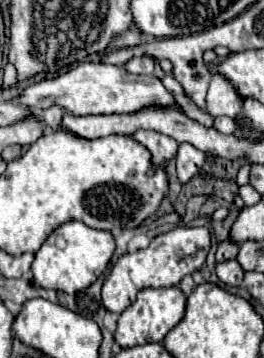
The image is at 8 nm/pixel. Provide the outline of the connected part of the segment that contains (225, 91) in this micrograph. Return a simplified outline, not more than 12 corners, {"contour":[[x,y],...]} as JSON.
{"contour":[[213,75],[207,111],[235,117],[243,101],[233,87]]}

